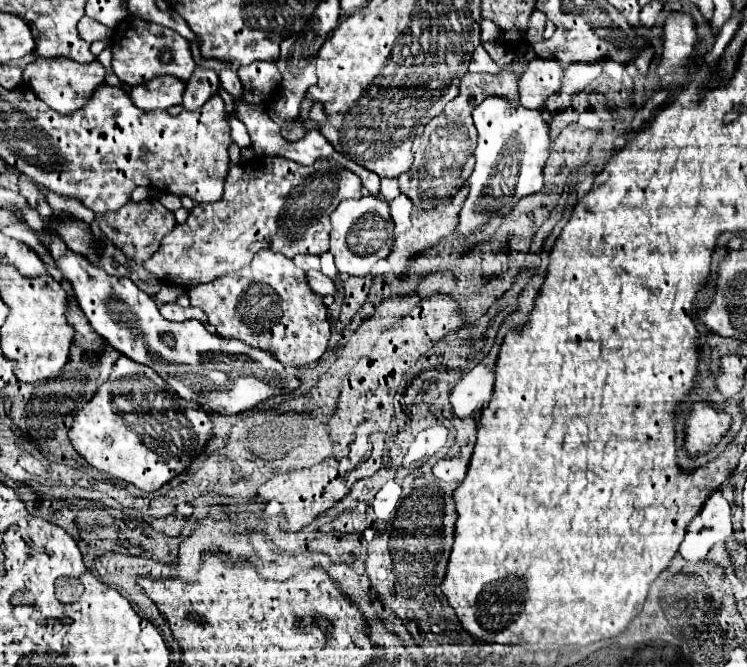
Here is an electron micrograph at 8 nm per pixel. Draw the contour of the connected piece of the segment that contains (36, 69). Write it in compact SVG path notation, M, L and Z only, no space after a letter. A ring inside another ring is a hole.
M41 56L23 70L23 82L59 114L71 114L79 110L95 86L105 82L105 66L99 60L91 64L75 64L75 60L43 60Z

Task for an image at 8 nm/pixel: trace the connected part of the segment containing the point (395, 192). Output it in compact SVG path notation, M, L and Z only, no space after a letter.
M381 178L381 192L391 202L395 196L399 196L399 182L397 178Z

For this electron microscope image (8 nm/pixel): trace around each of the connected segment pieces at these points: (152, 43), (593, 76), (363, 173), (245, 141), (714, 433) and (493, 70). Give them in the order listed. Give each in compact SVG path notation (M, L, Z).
M127 16L117 28L113 36L113 72L121 82L131 86L143 84L155 76L171 74L181 80L189 80L195 70L195 60L191 54L191 42L179 36L175 30Z
M601 60L599 64L569 64L563 70L559 98L545 100L545 108L549 108L551 112L559 110L559 108L567 108L571 104L573 94L587 90L589 84L593 84L603 74L605 64L607 64L607 60Z
M341 156L341 164L343 164L345 168L351 168L351 170L361 178L363 188L365 188L367 194L377 194L377 192L379 192L379 176L375 176L373 172L367 172L365 168L361 168L359 164L355 164L353 160L347 160L345 156Z
M227 116L227 122L229 122L229 126L231 126L231 138L233 138L241 148L249 146L251 140L249 140L249 136L247 136L247 128L245 128L245 124L239 122L235 116Z
M701 398L693 406L693 414L687 420L685 448L691 456L709 452L729 430L731 416L719 412L709 400Z
M477 46L473 52L473 60L469 64L469 72L489 72L489 74L499 74L499 66L491 60L487 50L483 46Z

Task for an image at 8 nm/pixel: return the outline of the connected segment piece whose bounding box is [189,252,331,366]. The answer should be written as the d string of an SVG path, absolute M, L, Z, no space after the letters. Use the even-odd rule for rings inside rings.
M263 252L261 264L259 272L243 272L227 276L227 280L221 276L223 280L217 278L189 288L191 306L199 306L207 314L209 324L219 336L243 340L253 348L271 352L283 366L303 366L319 360L327 350L331 332L321 296L309 290L305 272L301 270L297 276L297 266L293 266L293 260L283 258L283 254ZM255 278L269 280L259 282Z

